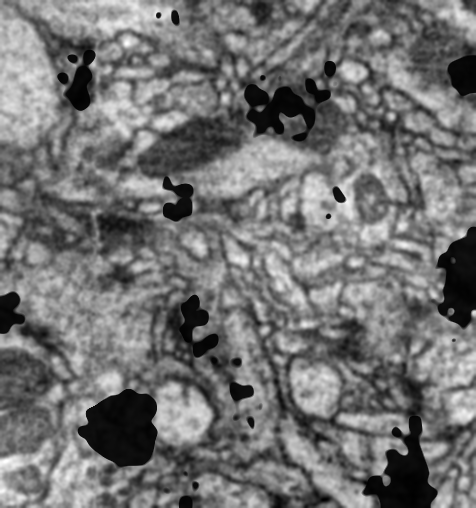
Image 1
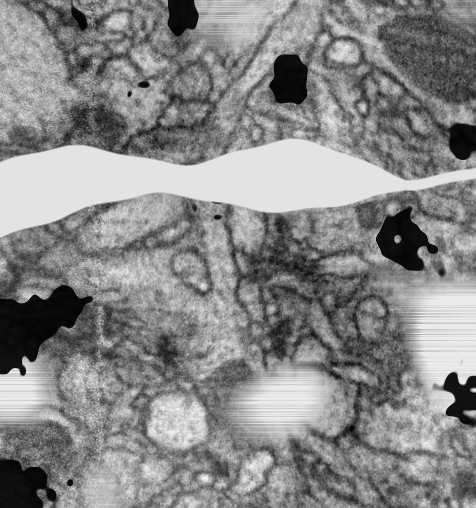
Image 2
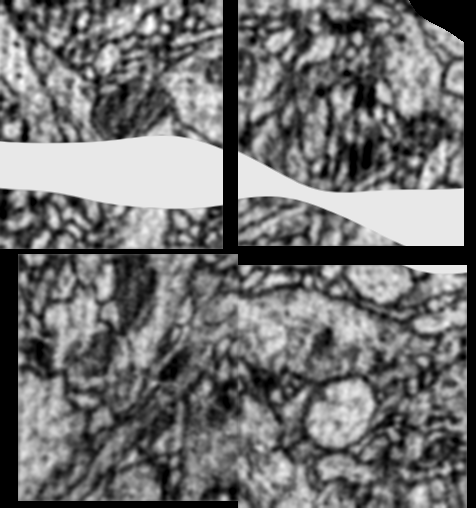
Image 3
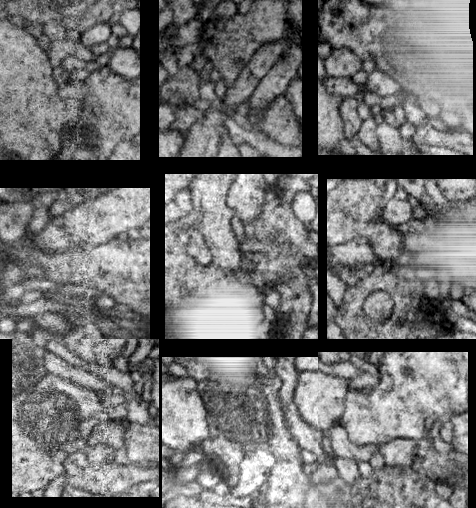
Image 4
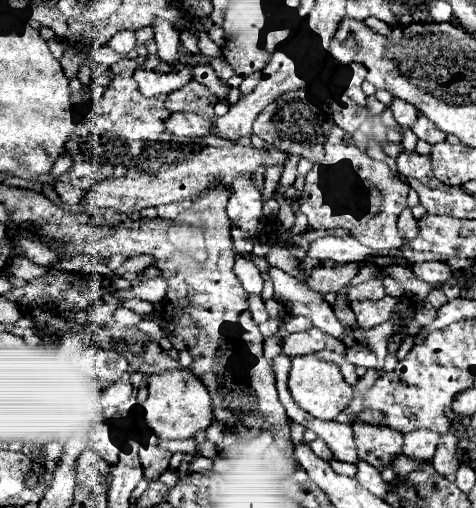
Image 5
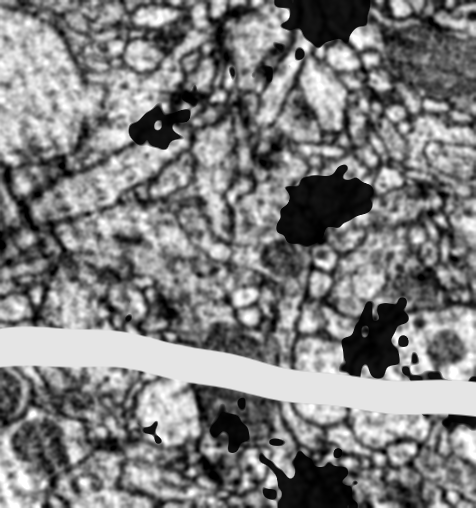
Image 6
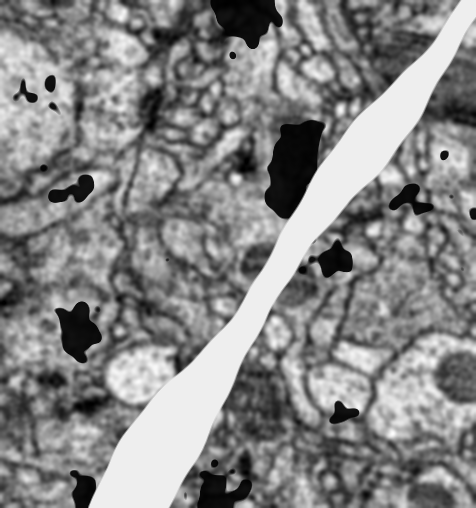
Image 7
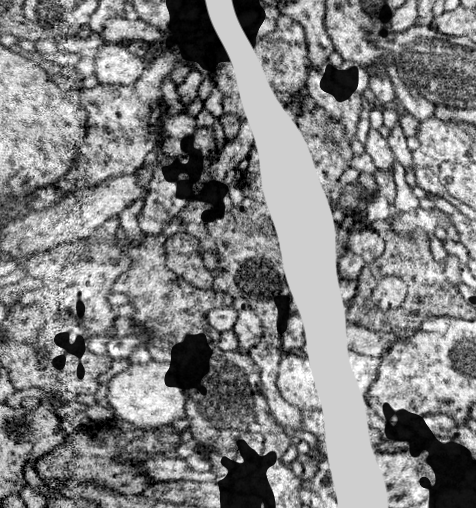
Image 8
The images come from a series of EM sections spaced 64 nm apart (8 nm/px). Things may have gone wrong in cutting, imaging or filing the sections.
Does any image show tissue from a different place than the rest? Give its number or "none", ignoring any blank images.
none

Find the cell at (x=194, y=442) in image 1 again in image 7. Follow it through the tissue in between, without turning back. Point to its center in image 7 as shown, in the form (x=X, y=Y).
(x=143, y=375)

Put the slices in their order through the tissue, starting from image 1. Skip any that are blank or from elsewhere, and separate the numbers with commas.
1, 3, 5, 2, 4, 6, 8, 7

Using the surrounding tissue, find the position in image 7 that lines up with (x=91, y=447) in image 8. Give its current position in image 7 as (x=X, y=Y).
(x=85, y=427)

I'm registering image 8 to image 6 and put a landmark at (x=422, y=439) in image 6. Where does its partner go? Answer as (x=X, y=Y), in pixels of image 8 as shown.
(x=458, y=414)

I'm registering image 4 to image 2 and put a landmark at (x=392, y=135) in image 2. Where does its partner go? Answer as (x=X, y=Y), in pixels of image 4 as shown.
(x=391, y=131)

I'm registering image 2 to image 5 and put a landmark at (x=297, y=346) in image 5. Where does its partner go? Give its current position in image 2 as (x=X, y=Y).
(x=299, y=357)

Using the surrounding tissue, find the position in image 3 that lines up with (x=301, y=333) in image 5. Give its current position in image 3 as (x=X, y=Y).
(x=323, y=229)

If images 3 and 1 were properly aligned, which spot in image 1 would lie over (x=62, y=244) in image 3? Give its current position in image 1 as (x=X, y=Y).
(x=205, y=95)

